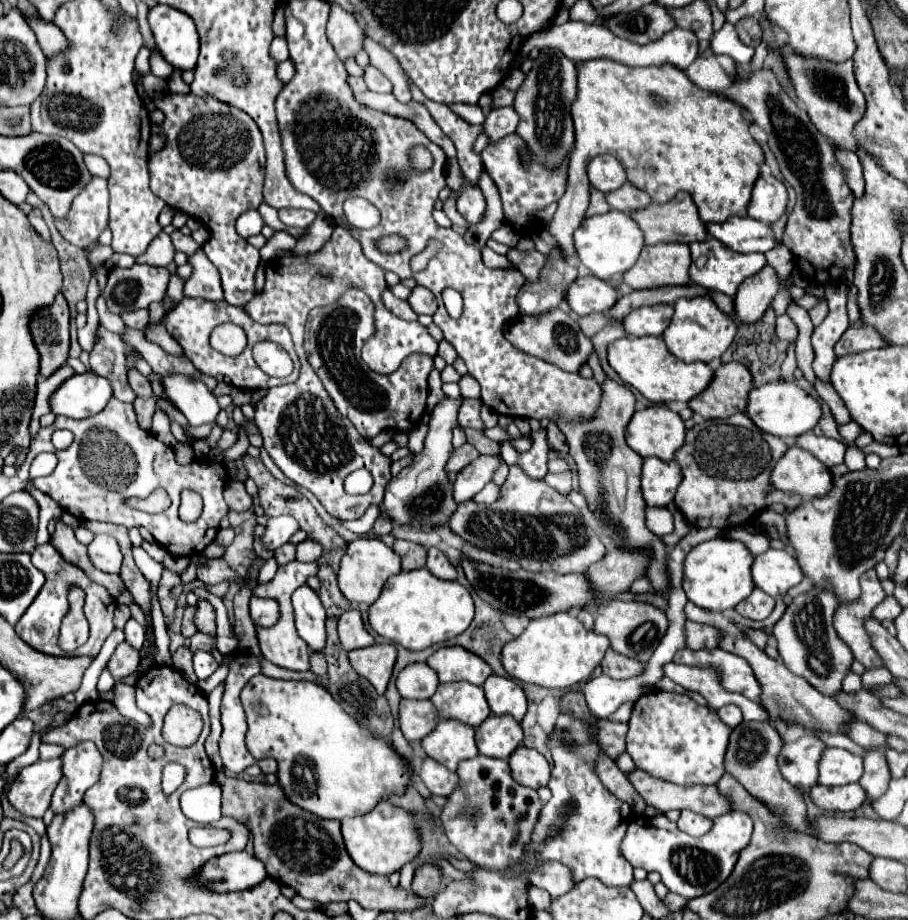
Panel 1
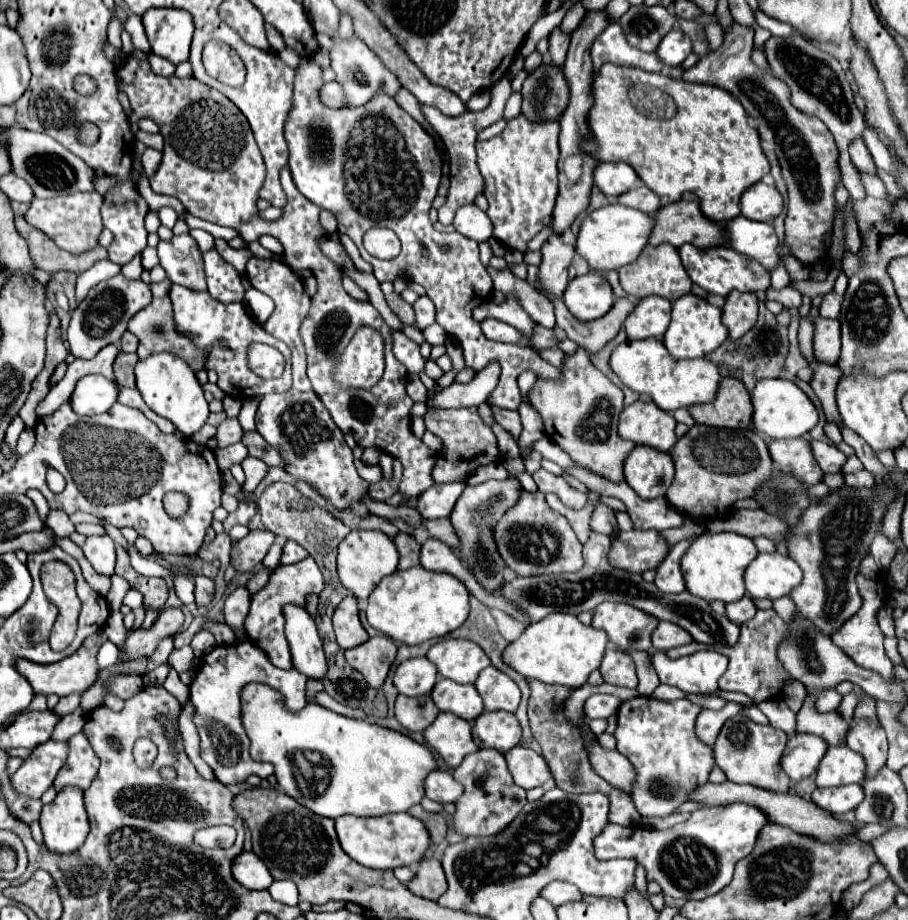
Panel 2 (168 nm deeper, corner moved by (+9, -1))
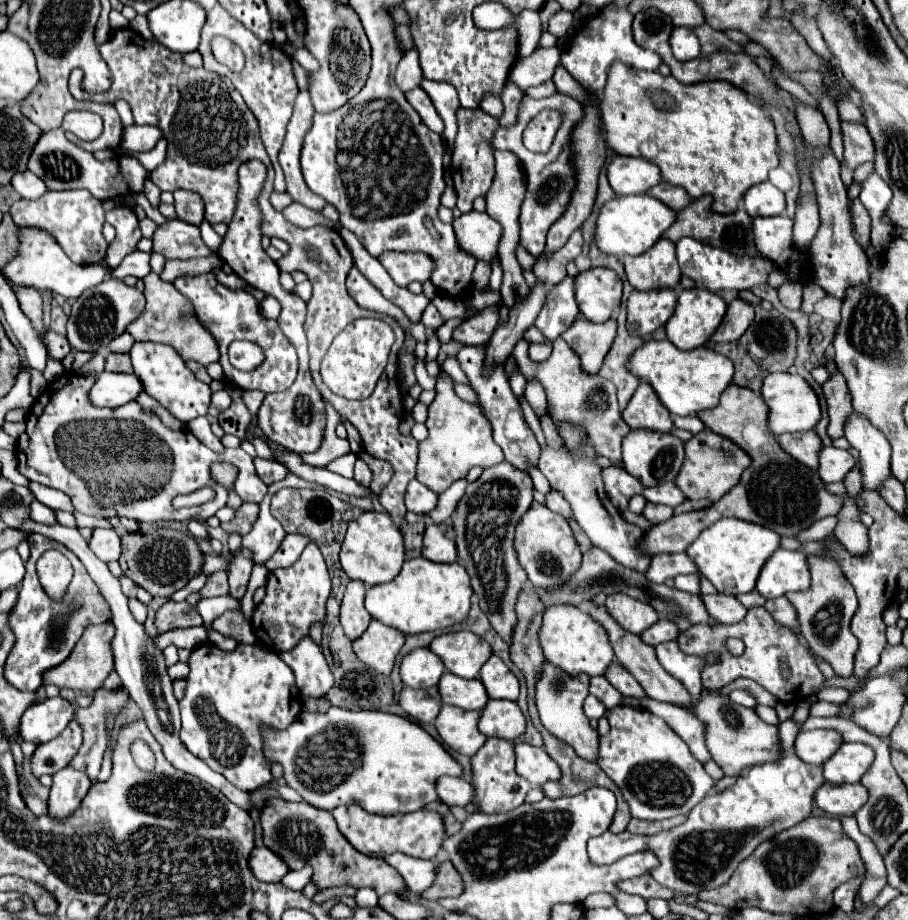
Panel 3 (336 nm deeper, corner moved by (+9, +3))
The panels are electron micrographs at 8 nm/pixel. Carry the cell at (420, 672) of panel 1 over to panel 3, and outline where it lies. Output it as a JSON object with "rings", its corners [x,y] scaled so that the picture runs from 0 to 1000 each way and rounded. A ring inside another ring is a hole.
{"rings":[[[459,704],[442,717],[442,739],[450,748],[479,746],[488,728],[488,720],[472,704]]]}

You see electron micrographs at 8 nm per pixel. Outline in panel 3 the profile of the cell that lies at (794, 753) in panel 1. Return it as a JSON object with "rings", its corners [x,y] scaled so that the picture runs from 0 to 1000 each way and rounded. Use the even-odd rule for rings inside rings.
{"rings":[[[889,793],[878,798],[873,813],[884,828],[904,833],[924,813],[926,807],[926,798],[920,793]]]}

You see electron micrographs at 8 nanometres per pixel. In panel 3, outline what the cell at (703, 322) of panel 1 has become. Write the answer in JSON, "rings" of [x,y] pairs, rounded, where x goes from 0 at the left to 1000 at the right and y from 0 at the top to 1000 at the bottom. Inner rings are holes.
{"rings":[[[776,313],[752,315],[748,320],[746,335],[735,350],[735,370],[741,372],[748,380],[761,380],[761,378],[774,376],[783,367],[783,363],[790,359],[790,354],[794,352],[798,337],[801,337],[801,330],[787,317],[779,317]]]}

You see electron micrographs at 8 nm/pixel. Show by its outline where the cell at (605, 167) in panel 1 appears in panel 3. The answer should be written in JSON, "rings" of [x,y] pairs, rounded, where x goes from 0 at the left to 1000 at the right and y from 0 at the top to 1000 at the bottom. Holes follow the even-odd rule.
{"rings":[[[677,170],[669,183],[669,193],[677,211],[706,211],[728,198],[726,183],[708,172]]]}

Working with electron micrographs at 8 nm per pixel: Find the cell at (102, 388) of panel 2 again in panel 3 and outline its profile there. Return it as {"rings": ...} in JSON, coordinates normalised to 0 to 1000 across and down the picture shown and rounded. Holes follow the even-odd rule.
{"rings":[[[113,404],[102,422],[98,424],[98,435],[102,441],[118,441],[118,443],[129,443],[133,439],[140,439],[149,435],[149,430],[157,424],[153,417],[153,411],[149,407],[122,407]]]}

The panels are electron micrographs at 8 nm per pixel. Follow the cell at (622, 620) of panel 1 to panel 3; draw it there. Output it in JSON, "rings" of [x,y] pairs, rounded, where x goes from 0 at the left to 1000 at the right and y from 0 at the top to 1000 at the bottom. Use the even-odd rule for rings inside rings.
{"rings":[[[682,646],[669,648],[666,661],[673,667],[673,672],[695,689],[706,689],[726,674],[724,665],[715,657],[695,652],[693,648],[682,648]]]}

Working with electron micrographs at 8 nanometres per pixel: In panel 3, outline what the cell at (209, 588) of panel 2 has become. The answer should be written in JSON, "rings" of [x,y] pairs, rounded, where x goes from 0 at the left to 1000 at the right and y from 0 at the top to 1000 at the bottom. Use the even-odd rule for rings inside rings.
{"rings":[[[243,620],[243,622],[237,622],[228,628],[226,637],[221,639],[221,648],[248,648],[252,646],[252,635],[250,635],[250,622]]]}

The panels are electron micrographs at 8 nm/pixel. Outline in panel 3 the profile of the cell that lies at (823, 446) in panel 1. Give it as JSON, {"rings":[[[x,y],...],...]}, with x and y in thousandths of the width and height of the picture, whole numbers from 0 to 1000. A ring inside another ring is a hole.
{"rings":[[[911,485],[902,493],[902,513],[906,524],[926,524],[931,515],[939,509],[939,498],[933,489]]]}

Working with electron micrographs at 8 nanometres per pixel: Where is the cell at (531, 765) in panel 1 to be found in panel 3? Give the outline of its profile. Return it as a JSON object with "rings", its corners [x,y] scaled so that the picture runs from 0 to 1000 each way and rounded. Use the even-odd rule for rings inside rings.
{"rings":[[[569,807],[567,822],[569,822],[569,830],[567,830],[569,841],[578,846],[585,854],[598,854],[600,850],[616,848],[618,843],[616,833],[607,826],[607,822],[598,813]]]}

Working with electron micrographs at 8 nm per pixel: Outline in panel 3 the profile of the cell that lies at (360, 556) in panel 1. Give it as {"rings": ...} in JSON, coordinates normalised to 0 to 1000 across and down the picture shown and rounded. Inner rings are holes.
{"rings":[[[400,557],[393,565],[389,565],[382,574],[380,587],[376,591],[373,611],[380,624],[387,630],[398,630],[404,637],[424,635],[442,620],[442,613],[446,609],[444,600],[444,583],[439,574],[433,572],[431,563],[422,557]]]}

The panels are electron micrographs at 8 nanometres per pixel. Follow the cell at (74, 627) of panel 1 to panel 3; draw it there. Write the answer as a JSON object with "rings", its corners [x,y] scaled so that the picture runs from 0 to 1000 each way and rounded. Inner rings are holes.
{"rings":[[[54,598],[41,611],[41,624],[52,648],[61,654],[67,654],[80,630],[80,617],[74,604],[63,598]]]}

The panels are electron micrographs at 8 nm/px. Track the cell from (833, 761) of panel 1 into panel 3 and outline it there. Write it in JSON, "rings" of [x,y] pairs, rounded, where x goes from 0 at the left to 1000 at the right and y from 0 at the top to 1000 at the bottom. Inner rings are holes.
{"rings":[[[928,807],[924,815],[906,830],[906,846],[915,852],[946,850],[964,824],[959,811],[948,807]]]}

